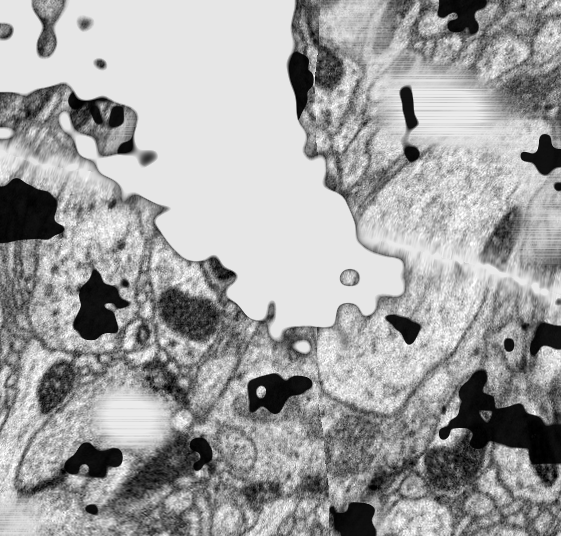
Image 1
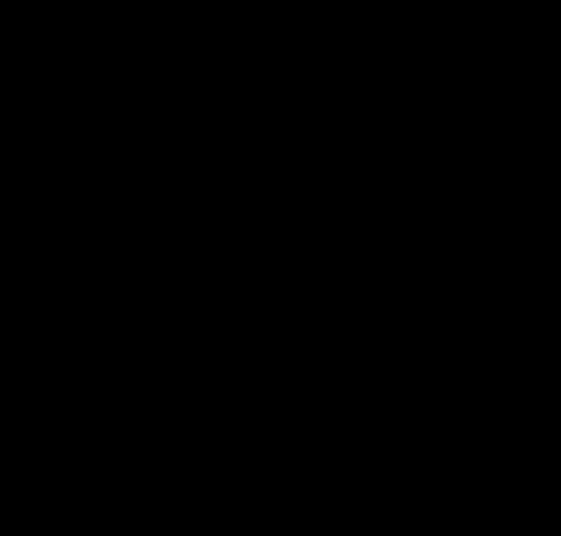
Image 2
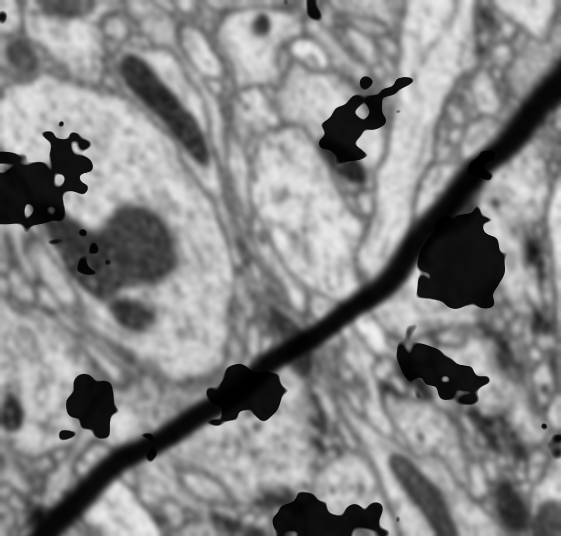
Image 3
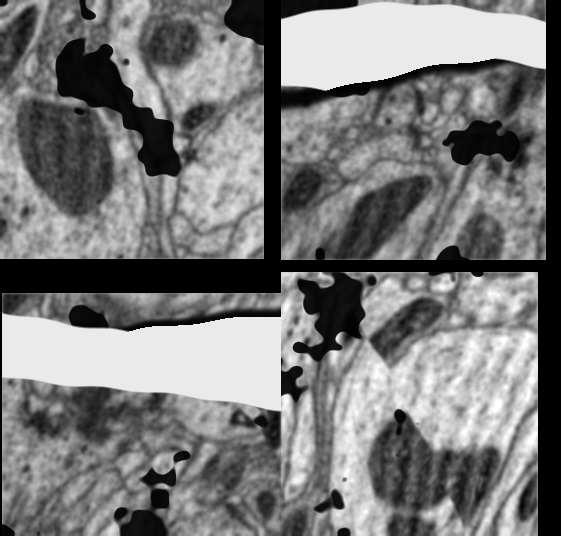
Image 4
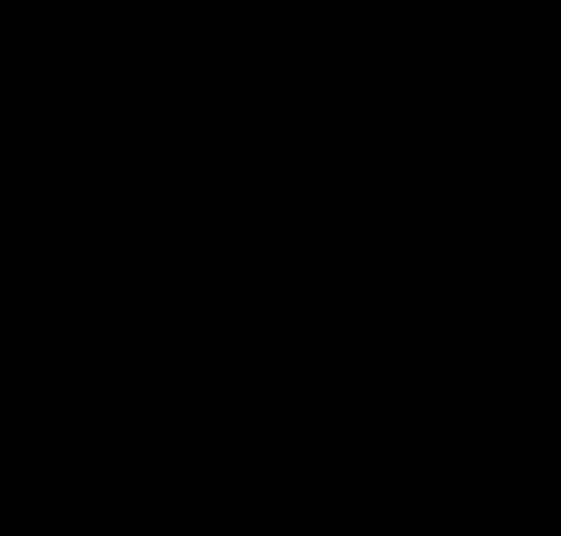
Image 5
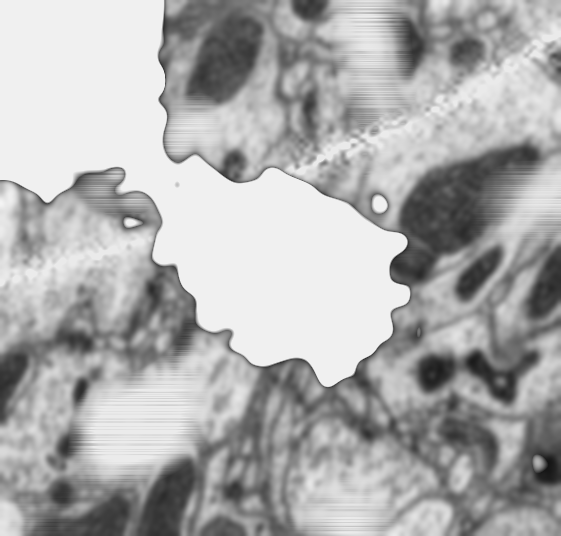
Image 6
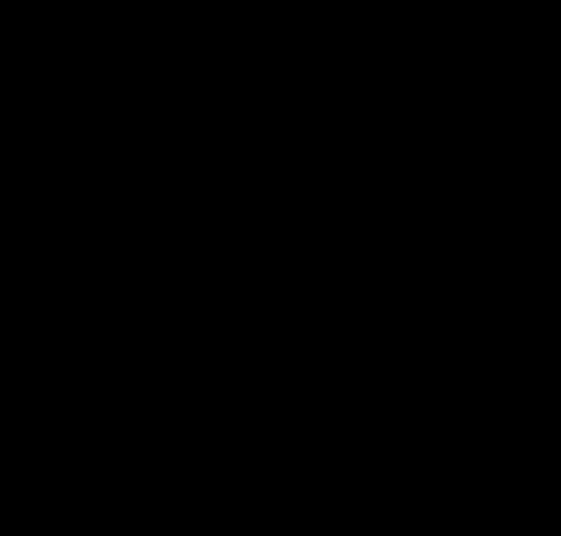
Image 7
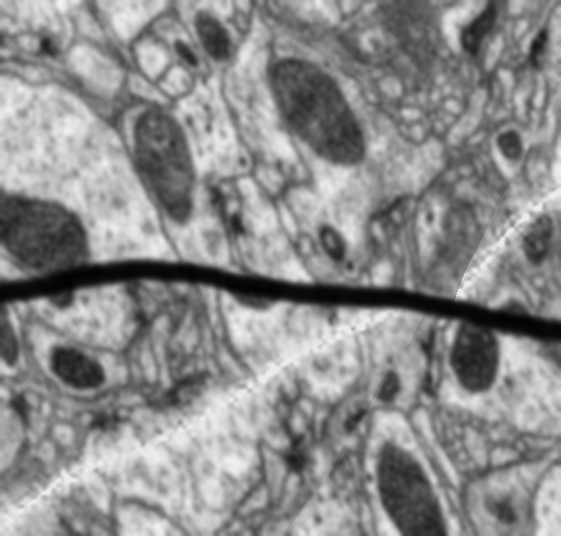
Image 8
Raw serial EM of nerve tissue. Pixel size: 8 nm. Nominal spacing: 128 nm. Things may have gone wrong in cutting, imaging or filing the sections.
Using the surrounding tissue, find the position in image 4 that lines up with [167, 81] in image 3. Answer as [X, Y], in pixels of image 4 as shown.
[374, 323]

